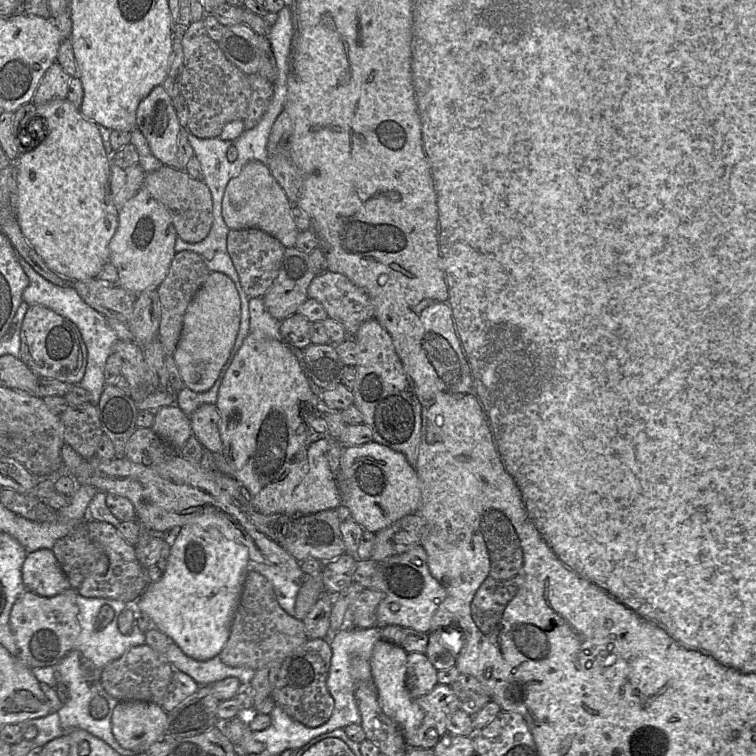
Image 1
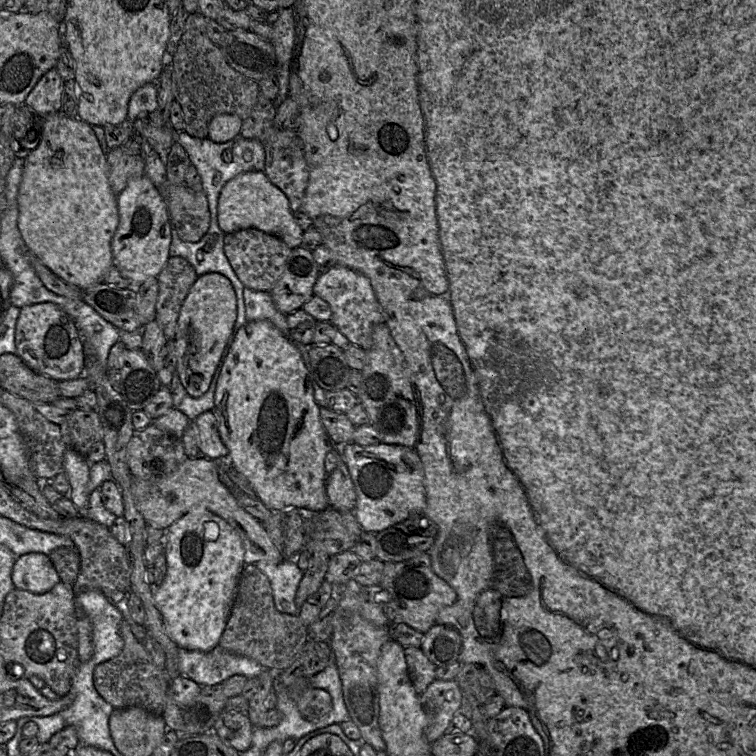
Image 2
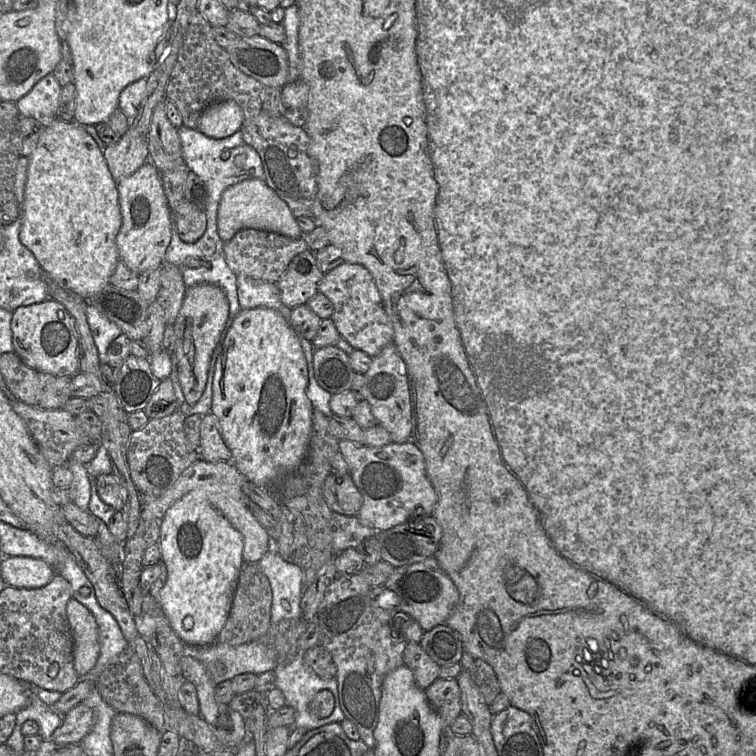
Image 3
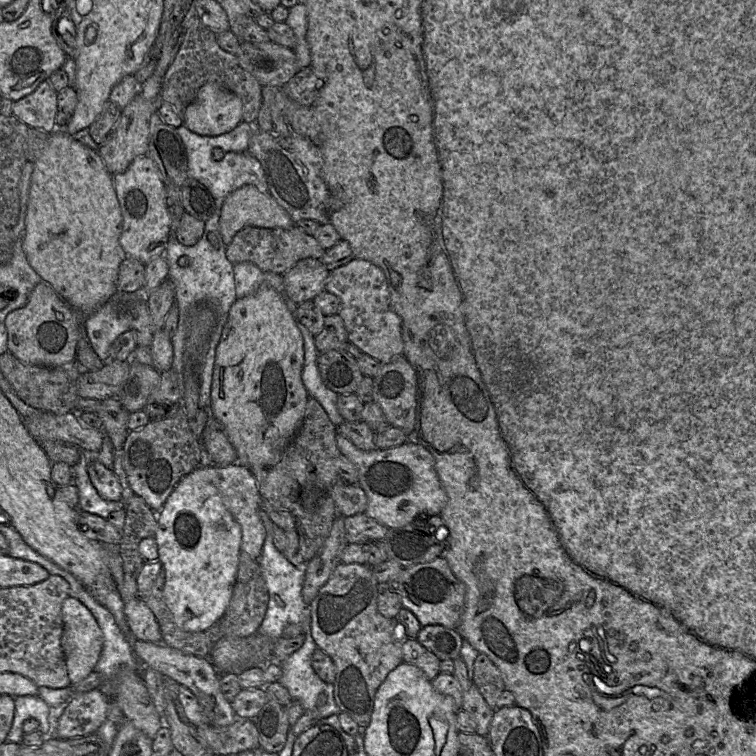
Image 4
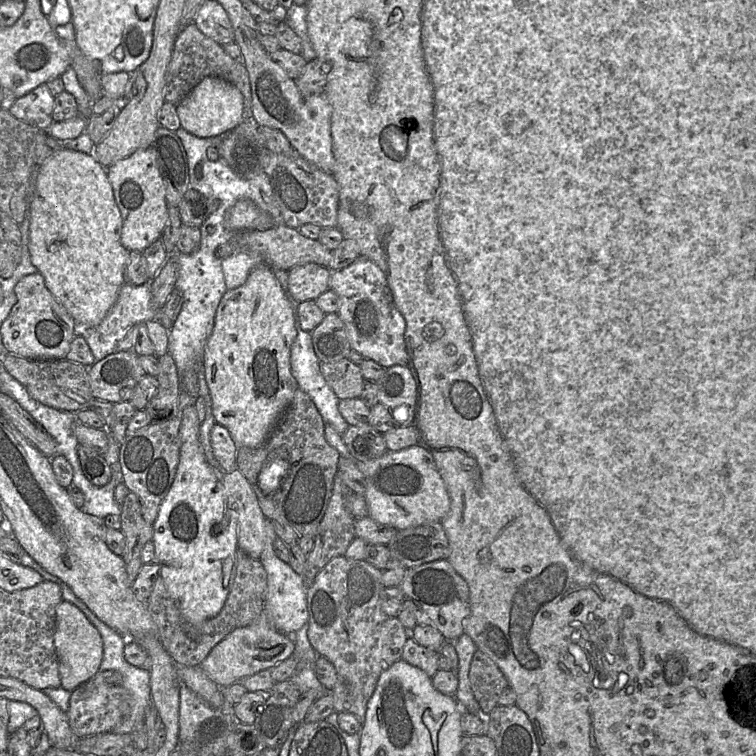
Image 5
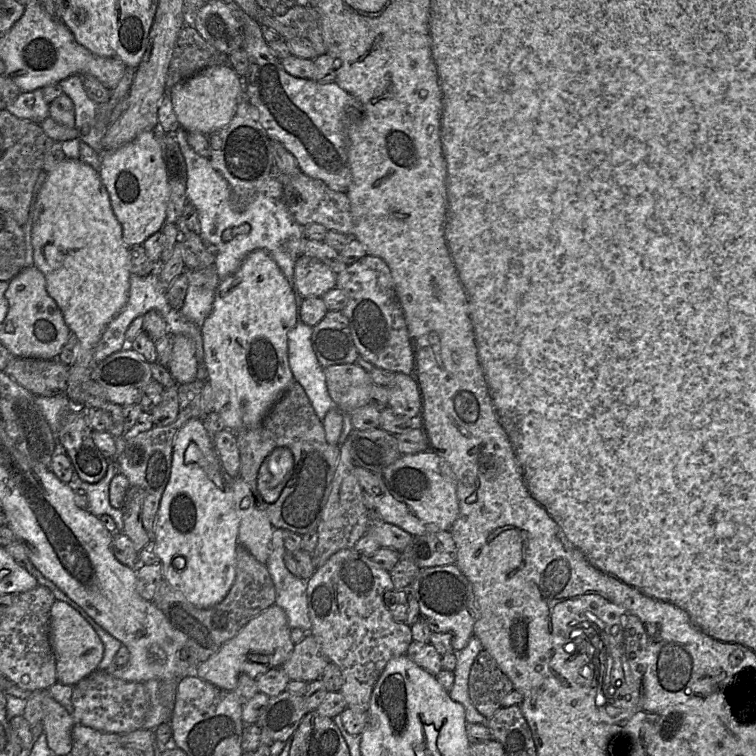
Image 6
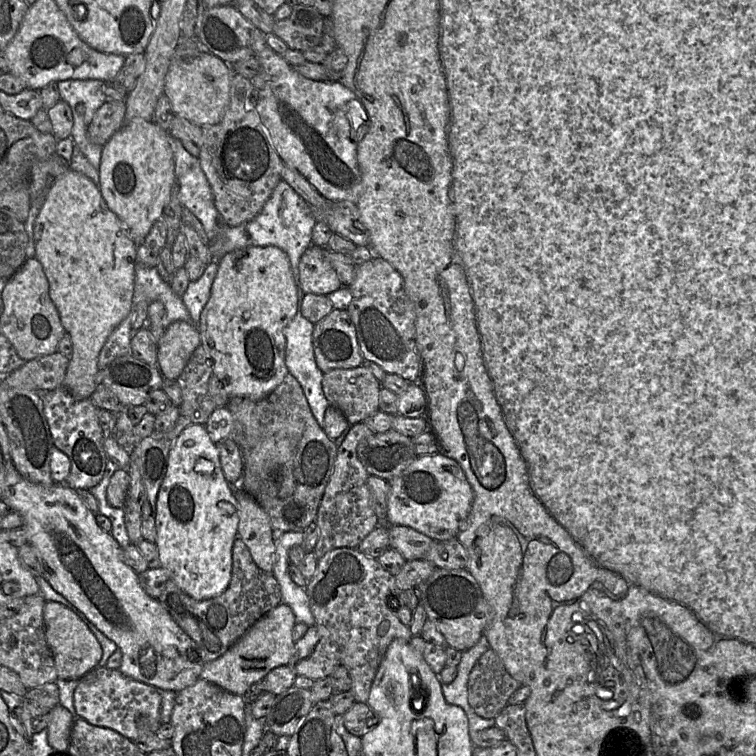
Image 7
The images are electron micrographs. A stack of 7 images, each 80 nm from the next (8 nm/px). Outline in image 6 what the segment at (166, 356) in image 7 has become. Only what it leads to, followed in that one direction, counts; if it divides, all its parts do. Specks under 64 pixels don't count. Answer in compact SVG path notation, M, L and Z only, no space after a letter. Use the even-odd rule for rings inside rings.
M185 335L172 336L172 354L167 369L178 384L190 383L196 379L198 372L194 344Z

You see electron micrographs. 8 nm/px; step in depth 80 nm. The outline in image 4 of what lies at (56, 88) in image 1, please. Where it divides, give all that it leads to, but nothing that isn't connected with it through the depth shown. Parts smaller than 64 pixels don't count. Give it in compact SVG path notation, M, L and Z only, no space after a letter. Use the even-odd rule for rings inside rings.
M47 79L32 93L14 101L13 115L30 127L52 133L56 129L57 95Z

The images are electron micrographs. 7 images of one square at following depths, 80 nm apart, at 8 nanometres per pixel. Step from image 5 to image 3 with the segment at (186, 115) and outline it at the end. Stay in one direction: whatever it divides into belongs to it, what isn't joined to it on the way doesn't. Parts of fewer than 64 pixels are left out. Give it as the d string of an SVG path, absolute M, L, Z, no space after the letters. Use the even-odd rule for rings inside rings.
M233 100L209 105L201 114L197 130L207 137L222 139L240 130L244 117L240 106Z

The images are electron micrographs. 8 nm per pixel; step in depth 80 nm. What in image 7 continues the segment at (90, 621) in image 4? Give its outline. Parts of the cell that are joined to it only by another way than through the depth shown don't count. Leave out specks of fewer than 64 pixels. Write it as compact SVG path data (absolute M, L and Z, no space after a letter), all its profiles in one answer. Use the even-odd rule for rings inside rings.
M47 601L43 607L43 620L46 641L52 652L59 679L80 679L97 667L102 657L102 647L77 614L59 602Z

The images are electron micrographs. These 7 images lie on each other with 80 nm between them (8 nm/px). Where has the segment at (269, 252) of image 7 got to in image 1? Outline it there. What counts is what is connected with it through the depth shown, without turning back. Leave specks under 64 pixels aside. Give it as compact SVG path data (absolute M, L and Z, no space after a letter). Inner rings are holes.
M249 332L234 356L218 391L219 432L222 453L234 471L234 478L248 490L255 510L262 514L302 516L336 509L342 503L337 477L328 464L331 438L326 422L313 406L317 399L290 346L284 341L256 337Z

